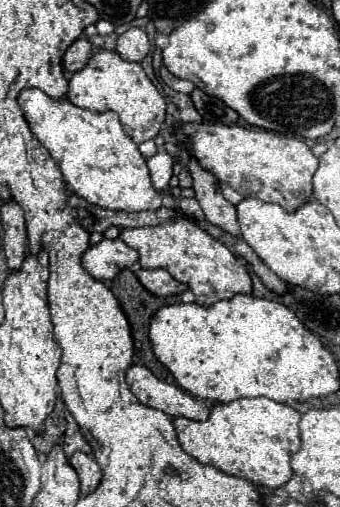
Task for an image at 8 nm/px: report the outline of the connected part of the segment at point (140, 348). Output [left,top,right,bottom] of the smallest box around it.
[112,269,180,379]

